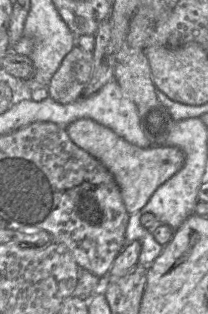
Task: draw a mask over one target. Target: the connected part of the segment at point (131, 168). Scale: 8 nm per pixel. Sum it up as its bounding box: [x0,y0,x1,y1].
[66,118,185,213]

